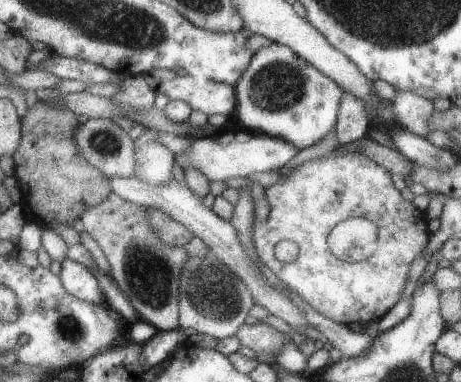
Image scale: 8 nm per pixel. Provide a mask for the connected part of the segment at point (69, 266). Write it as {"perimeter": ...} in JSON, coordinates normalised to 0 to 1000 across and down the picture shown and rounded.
{"perimeter":[[[143,673],[132,686],[128,730],[156,775],[204,796],[228,796],[213,736],[180,691]]]}

